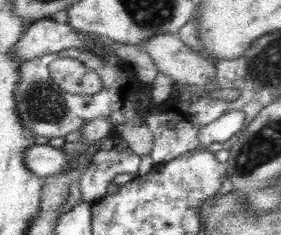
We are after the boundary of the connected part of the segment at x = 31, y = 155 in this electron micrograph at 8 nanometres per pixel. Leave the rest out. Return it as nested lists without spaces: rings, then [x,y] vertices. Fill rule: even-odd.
[[[34,144],[23,151],[22,161],[24,161],[26,169],[40,179],[60,172],[68,164],[68,155],[61,152],[59,148]]]

